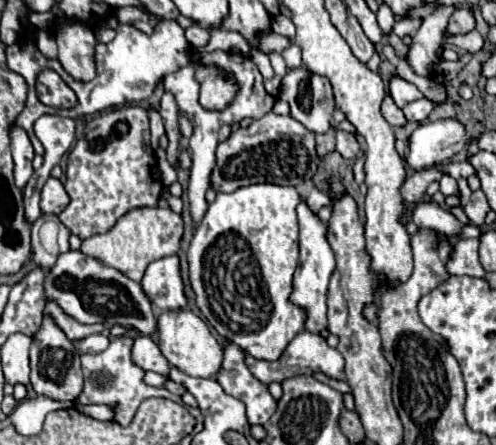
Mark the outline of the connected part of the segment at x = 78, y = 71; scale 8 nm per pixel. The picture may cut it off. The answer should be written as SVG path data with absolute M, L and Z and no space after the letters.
M70 22L54 32L58 42L58 60L64 70L76 80L92 80L94 78L94 46L96 38L92 28Z

